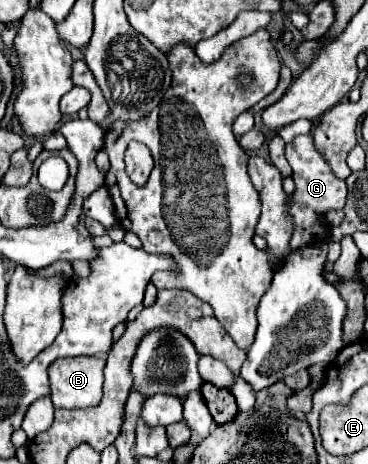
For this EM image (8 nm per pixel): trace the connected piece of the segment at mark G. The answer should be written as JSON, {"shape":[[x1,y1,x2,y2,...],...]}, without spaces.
{"shape":[[299,135,293,139,293,143,287,143,285,157,293,169,293,181,295,181,295,191,289,195,289,207,287,207,287,215,291,217,291,221,295,225,295,231,289,241,289,253,295,253,295,251,315,243,315,225,321,225,321,229,327,231,325,215,327,215,327,211,345,207,347,185,345,185,345,181,341,181,333,175,331,167,315,151,311,135]]}

